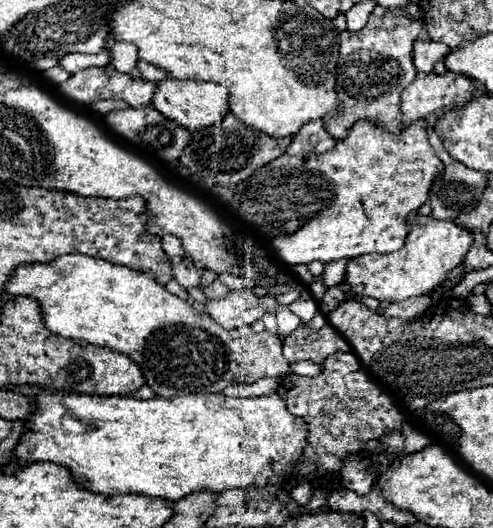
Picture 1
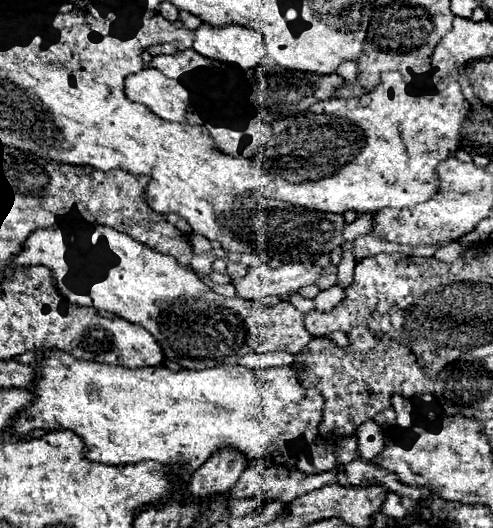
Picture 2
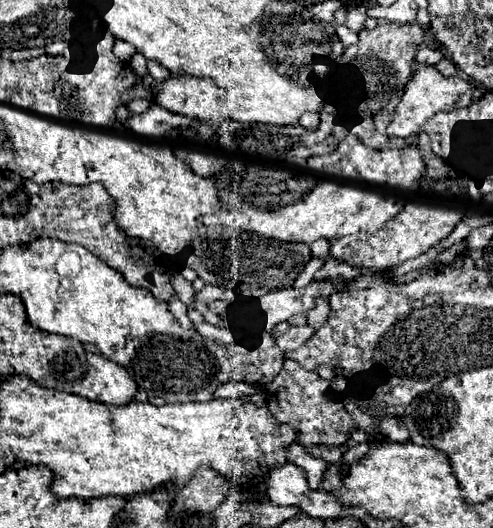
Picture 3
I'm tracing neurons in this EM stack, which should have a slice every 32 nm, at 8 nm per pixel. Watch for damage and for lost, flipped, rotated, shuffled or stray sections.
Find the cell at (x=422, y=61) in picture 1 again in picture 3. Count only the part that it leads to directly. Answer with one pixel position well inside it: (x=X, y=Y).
(x=428, y=56)

